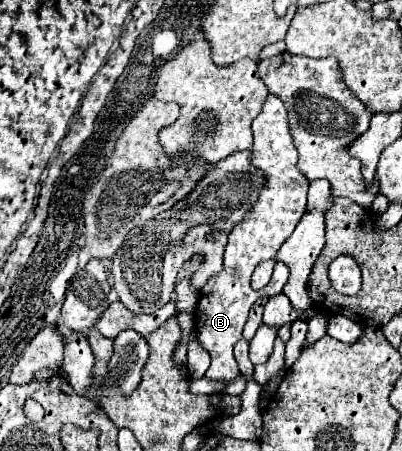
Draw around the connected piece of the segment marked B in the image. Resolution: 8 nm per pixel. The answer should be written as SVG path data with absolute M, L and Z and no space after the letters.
M272 94L266 98L262 112L252 122L252 130L254 130L252 162L256 168L264 170L264 174L268 176L268 184L260 192L260 198L252 206L250 214L234 226L234 230L228 238L226 250L224 250L224 270L218 276L210 278L208 284L200 290L200 300L194 310L196 340L212 356L212 364L206 370L206 378L222 382L226 386L240 376L240 368L238 368L232 348L242 338L242 328L248 320L250 308L256 304L258 298L280 294L288 282L290 268L284 262L276 262L274 274L262 290L252 290L250 276L262 260L276 258L276 252L292 234L296 220L300 220L300 216L304 214L306 194L308 194L308 186L310 186L310 180L296 166L298 152L294 148L294 142L292 142L292 136L288 130L286 108L280 102L280 98L276 98Z

